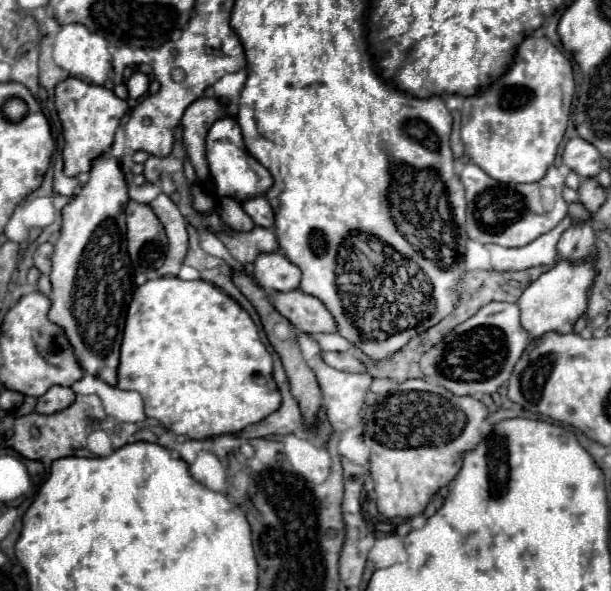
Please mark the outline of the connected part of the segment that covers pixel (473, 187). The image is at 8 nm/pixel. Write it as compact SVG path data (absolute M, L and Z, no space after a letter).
M468 162L460 180L466 188L468 216L466 216L466 234L478 242L492 242L506 248L520 248L534 242L538 236L550 232L560 220L568 214L568 204L562 198L564 176L556 166L550 166L546 176L532 184L502 184L490 178L482 168Z

